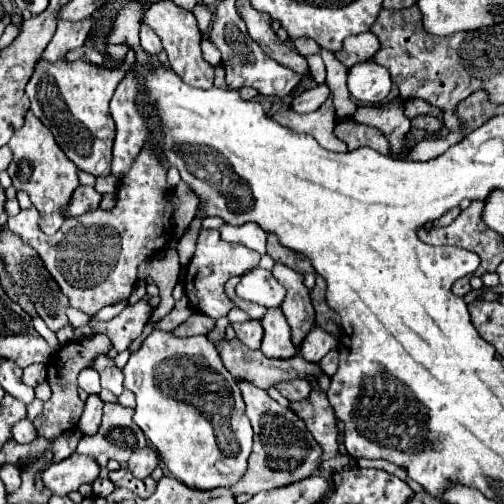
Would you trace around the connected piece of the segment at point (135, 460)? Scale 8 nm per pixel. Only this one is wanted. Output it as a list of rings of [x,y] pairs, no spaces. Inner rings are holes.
[[[142,447],[142,449],[136,449],[128,461],[128,469],[134,473],[134,477],[138,479],[144,479],[148,477],[158,465],[158,453],[150,447]]]

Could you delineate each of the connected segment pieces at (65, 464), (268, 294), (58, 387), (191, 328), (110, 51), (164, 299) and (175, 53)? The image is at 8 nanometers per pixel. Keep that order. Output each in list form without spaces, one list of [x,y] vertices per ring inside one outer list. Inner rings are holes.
[[[76,453],[60,463],[52,463],[42,479],[52,495],[70,495],[78,491],[82,483],[92,483],[100,475],[100,467],[94,457],[78,457]]]
[[[256,267],[240,277],[236,293],[240,299],[246,299],[270,309],[270,307],[280,307],[280,303],[284,301],[286,289],[274,279],[270,271]]]
[[[96,335],[94,339],[84,339],[84,341],[72,341],[68,347],[64,347],[62,351],[56,353],[58,361],[48,361],[46,371],[48,371],[48,383],[52,387],[52,397],[50,401],[44,403],[44,411],[38,419],[34,419],[36,431],[38,435],[46,437],[46,439],[56,439],[58,435],[62,435],[68,429],[74,429],[82,411],[84,411],[84,401],[80,401],[78,397],[78,385],[76,385],[76,377],[78,373],[88,367],[92,363],[92,359],[102,353],[102,351],[110,351],[112,343],[106,335]]]
[[[192,313],[182,325],[178,325],[170,333],[176,335],[176,337],[188,337],[188,335],[198,335],[198,333],[206,335],[208,331],[212,331],[212,327],[214,327],[214,319],[200,315],[200,313]]]
[[[106,45],[107,56],[115,61],[124,59],[128,51],[129,49],[127,45]]]
[[[176,241],[168,243],[164,249],[164,257],[156,259],[152,257],[150,261],[144,261],[138,269],[140,279],[152,277],[154,283],[160,287],[160,305],[152,311],[151,318],[145,325],[142,334],[134,340],[128,348],[132,353],[140,348],[144,339],[154,330],[154,324],[168,315],[174,309],[174,299],[172,299],[172,289],[176,287],[178,273],[180,273],[180,257],[176,249]]]
[[[158,1],[148,7],[142,23],[148,25],[152,31],[156,31],[156,35],[162,39],[162,45],[166,45],[166,53],[170,59],[170,69],[176,75],[180,75],[180,79],[186,85],[202,87],[202,89],[210,89],[214,85],[214,67],[202,57],[202,51],[200,51],[202,33],[192,11],[186,11],[174,5],[172,1]]]

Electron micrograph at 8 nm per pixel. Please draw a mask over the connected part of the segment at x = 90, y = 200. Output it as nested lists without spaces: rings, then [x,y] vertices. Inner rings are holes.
[[[76,187],[76,191],[72,193],[68,205],[66,205],[66,217],[76,217],[82,215],[86,211],[98,209],[102,195],[94,189],[94,187]]]

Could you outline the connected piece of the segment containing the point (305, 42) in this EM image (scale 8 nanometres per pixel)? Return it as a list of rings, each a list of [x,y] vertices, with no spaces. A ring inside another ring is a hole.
[[[298,39],[298,41],[294,41],[294,47],[296,47],[296,51],[302,55],[302,57],[308,57],[308,55],[320,55],[320,45],[316,43],[316,41],[310,41],[310,39]]]

